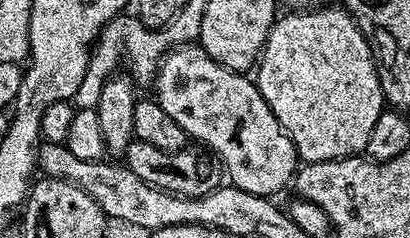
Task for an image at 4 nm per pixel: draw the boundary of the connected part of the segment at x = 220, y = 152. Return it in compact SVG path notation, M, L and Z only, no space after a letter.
M186 44L173 47L162 57L161 65L157 68L156 86L155 101L161 105L163 112L167 112L167 116L171 116L171 120L175 120L175 124L179 124L179 128L183 128L185 135L192 141L194 138L195 141L202 142L206 146L202 147L215 155L227 178L229 173L228 181L232 185L243 192L277 196L288 182L290 185L294 181L299 169L297 150L279 120L275 120L275 112L271 112L267 100L263 100L252 77L236 70L228 70L223 64L211 60L201 45Z

